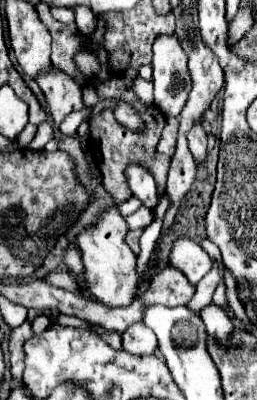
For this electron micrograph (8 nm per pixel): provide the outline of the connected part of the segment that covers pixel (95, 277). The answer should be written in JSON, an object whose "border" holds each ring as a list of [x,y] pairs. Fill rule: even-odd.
{"border":[[[110,208],[102,214],[96,226],[80,232],[78,236],[84,262],[84,286],[98,302],[108,306],[130,306],[140,284],[140,276],[136,272],[136,254],[126,244],[126,234],[128,226],[124,218],[116,208]]]}

